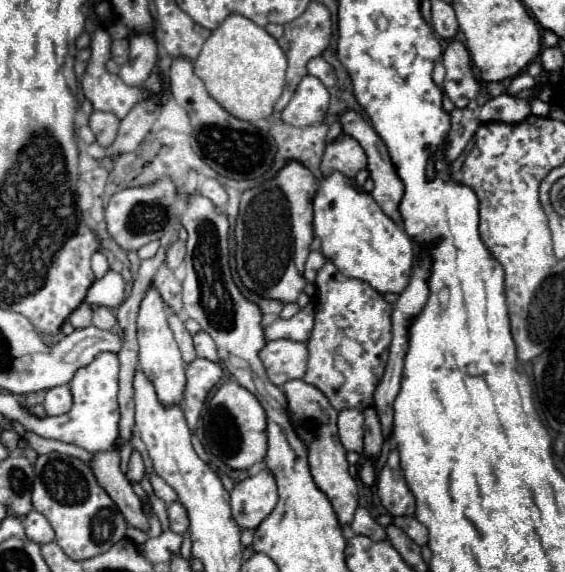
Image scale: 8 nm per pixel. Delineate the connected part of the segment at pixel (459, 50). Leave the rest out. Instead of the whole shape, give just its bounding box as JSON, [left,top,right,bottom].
[442,39,480,107]

